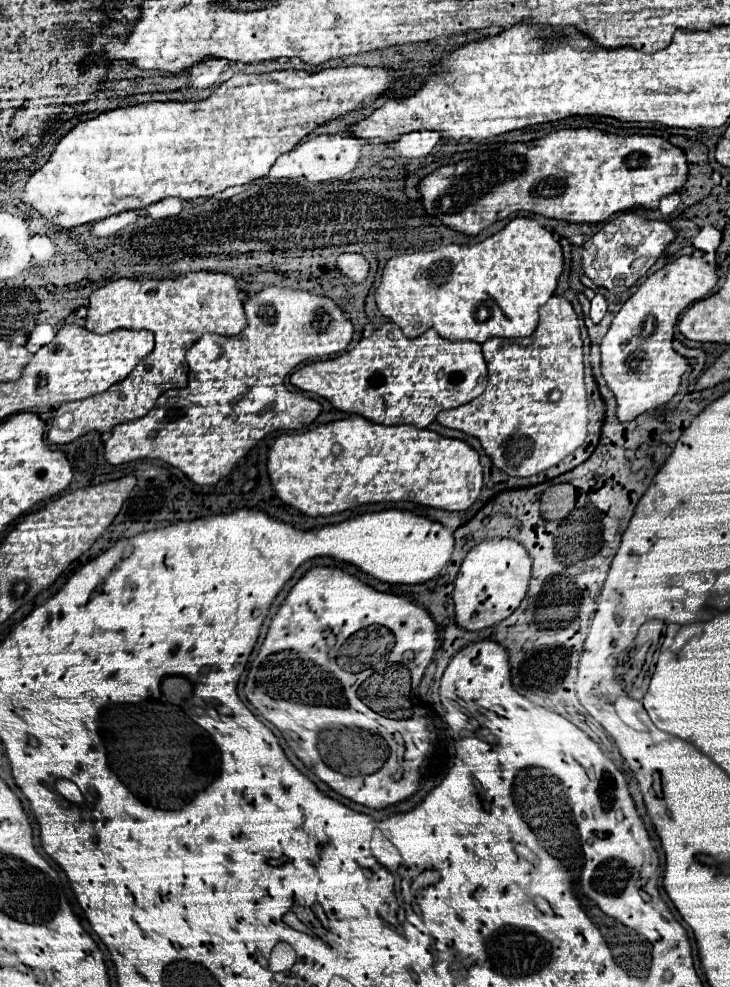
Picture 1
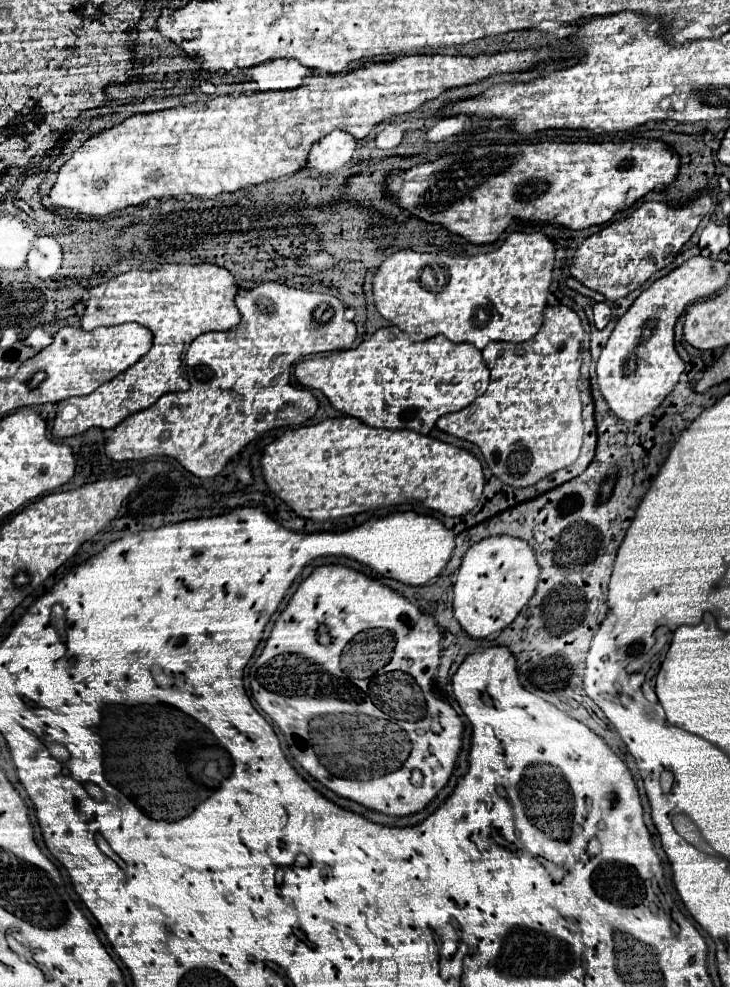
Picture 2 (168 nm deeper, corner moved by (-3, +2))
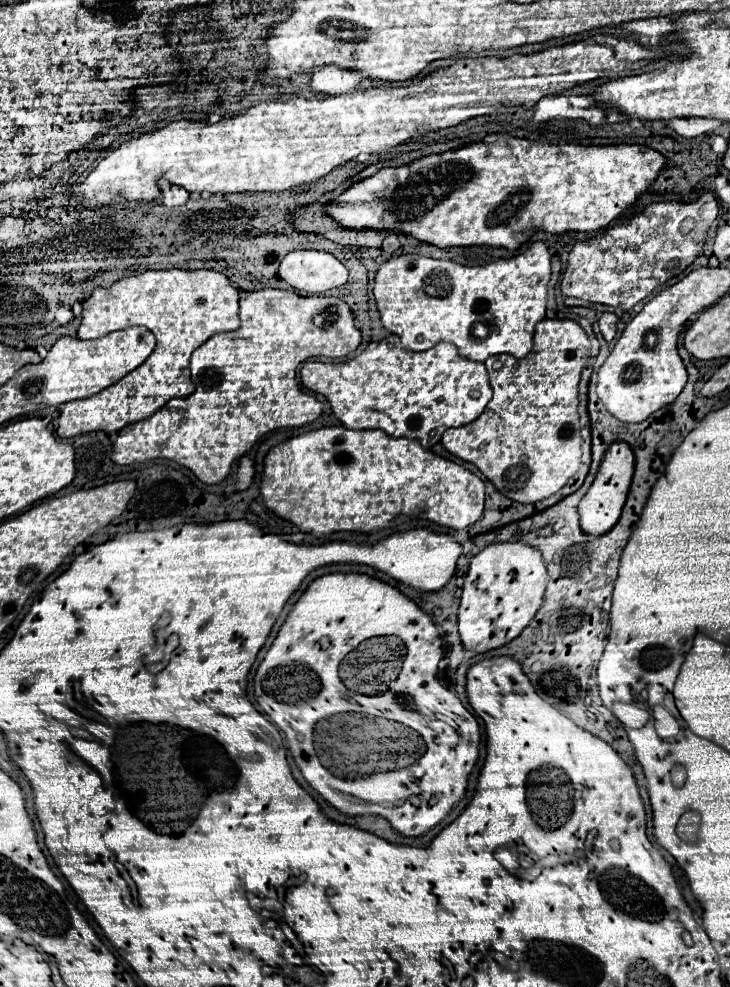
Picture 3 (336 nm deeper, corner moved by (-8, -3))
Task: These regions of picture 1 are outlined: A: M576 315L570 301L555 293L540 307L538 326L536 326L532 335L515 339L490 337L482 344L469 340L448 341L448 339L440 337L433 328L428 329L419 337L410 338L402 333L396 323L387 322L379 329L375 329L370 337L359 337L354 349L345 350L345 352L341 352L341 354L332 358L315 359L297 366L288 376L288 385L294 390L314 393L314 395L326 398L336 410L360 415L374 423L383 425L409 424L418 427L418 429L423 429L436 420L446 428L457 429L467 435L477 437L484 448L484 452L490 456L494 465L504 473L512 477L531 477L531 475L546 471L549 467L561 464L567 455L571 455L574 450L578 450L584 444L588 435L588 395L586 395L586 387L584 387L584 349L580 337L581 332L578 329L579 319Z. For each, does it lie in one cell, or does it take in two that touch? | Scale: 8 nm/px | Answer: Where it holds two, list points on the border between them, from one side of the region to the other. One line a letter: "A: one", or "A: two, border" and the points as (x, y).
A: two, border (481, 344), (488, 369), (485, 389), (463, 404), (440, 410), (435, 419)

